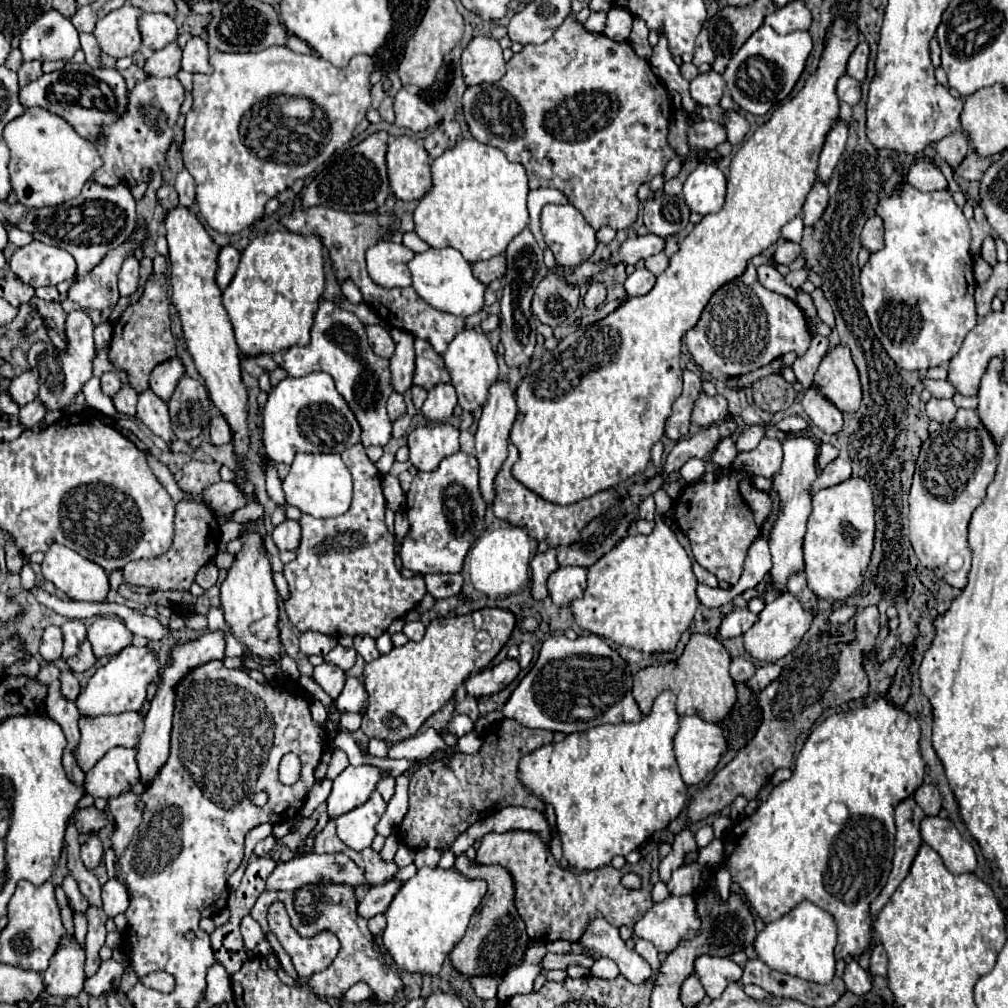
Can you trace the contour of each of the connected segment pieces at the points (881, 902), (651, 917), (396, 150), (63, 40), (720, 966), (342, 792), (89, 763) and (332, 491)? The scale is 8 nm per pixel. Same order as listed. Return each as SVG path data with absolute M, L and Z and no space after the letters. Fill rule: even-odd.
M906 797L894 811L896 819L896 845L894 845L894 861L892 871L888 875L888 881L880 895L870 903L870 915L872 923L876 921L876 915L880 909L888 903L896 887L902 883L902 879L908 875L914 855L918 853L918 847L922 843L920 837L920 821L924 819L924 811L918 807L914 797Z
M670 895L662 903L652 905L652 909L636 923L634 935L654 943L658 953L674 951L680 941L694 939L700 931L700 915L696 911L696 897Z
M396 137L388 143L388 179L400 201L422 199L432 189L430 157L426 149L410 137Z
M58 11L44 13L20 37L24 61L68 61L80 49L76 27Z
M700 955L694 961L694 971L692 971L708 997L718 999L722 991L732 983L738 981L742 975L742 967L738 967L734 961L726 957L712 957L712 955Z
M348 765L332 785L332 795L328 797L328 815L336 819L338 815L344 815L346 811L360 807L368 801L368 797L376 791L376 785L380 779L388 777L388 769L380 769L374 765Z
M126 711L112 717L80 715L78 727L80 743L74 749L74 757L80 769L86 773L112 747L136 747L138 733L142 731L142 717L134 711Z
M296 453L290 473L282 481L286 503L298 507L302 513L314 517L338 517L344 515L352 501L352 479L348 467L342 463L340 455L330 453Z

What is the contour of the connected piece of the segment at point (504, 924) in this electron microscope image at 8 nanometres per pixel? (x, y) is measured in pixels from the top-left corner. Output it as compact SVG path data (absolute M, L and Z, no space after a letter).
M466 855L456 857L454 869L468 879L484 879L488 885L486 897L480 903L478 911L472 915L472 923L468 925L468 931L464 939L454 947L450 953L450 961L454 969L466 977L478 977L478 975L500 975L504 973L512 963L518 963L524 959L528 933L524 927L524 921L520 919L516 907L514 907L514 883L510 873L500 865L478 865L470 861Z

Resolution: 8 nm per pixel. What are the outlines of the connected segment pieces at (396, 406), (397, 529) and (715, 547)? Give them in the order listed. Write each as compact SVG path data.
M392 393L390 399L388 399L388 405L386 405L386 411L388 411L388 417L390 421L394 423L398 417L402 417L406 413L406 405L404 405L404 397L398 395L398 393Z
M398 511L398 513L396 513L396 519L394 519L394 533L396 533L396 543L398 543L398 545L400 545L400 543L402 543L402 539L406 537L408 529L410 529L408 519L404 517L404 513L402 513L402 511Z
M730 469L726 475L718 477L714 483L700 483L698 481L698 483L686 485L684 491L680 493L680 501L676 503L674 511L676 511L676 523L680 525L680 529L688 535L688 539L692 543L692 551L694 551L696 561L704 569L714 573L718 579L724 579L728 583L736 583L742 575L742 567L744 567L748 547L760 535L762 523L768 517L770 507L772 507L770 497L752 485L748 473Z

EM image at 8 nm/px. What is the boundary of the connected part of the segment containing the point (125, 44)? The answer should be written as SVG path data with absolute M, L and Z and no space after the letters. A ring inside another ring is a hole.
M124 3L120 9L110 11L96 23L94 35L98 45L110 57L126 57L134 55L140 49L140 29L138 19L142 11L132 3Z

